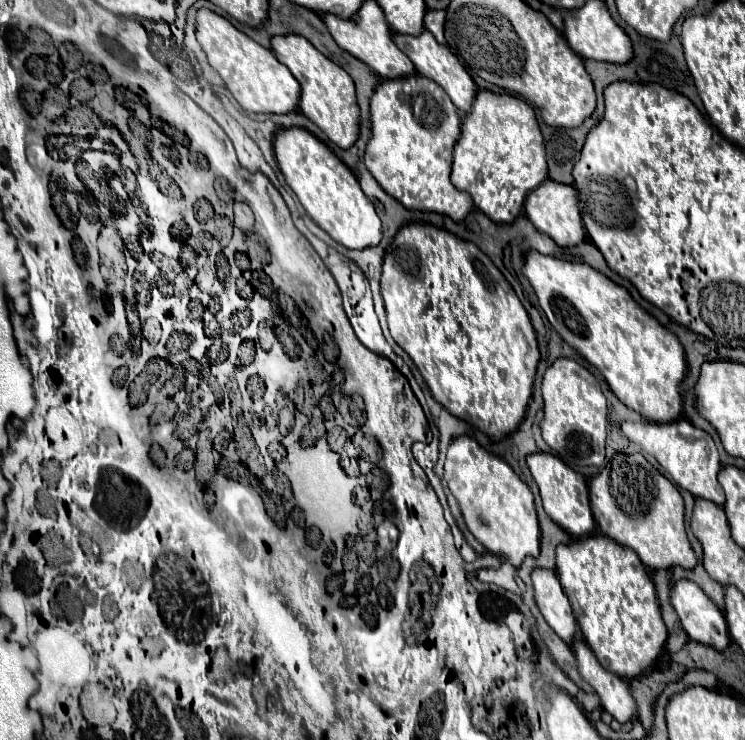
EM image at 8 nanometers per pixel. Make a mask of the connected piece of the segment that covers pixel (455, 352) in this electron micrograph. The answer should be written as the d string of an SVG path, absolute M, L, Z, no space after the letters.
M417 222L417 224L407 224L403 226L397 236L393 238L393 242L387 246L385 252L385 262L383 262L383 274L381 274L381 294L385 300L385 310L387 310L387 322L389 322L389 332L393 336L393 340L411 356L411 360L415 362L415 366L419 368L419 372L423 374L433 398L445 408L449 410L453 416L473 424L475 428L479 428L481 432L485 432L491 440L501 440L505 434L511 434L517 430L519 422L525 416L527 404L531 400L531 392L533 392L533 378L535 378L535 368L539 362L539 348L537 348L537 338L535 338L535 330L533 324L529 320L529 314L525 312L523 304L519 302L515 290L509 286L509 282L505 280L505 276L495 268L495 264L473 244L473 252L469 250L469 244L461 238L457 238L455 234L435 228L431 224L425 222Z

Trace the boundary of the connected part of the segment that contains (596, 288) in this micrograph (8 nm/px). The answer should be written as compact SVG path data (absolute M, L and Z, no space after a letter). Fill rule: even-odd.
M527 252L523 262L523 274L531 282L539 306L543 308L549 324L561 334L561 338L575 348L591 366L599 370L599 374L607 380L613 394L631 410L639 412L643 418L651 422L673 422L681 416L681 394L679 382L685 376L685 354L679 338L663 328L651 314L647 314L631 294L603 276L599 270L591 268L583 262L569 262L557 256L545 256L541 252Z

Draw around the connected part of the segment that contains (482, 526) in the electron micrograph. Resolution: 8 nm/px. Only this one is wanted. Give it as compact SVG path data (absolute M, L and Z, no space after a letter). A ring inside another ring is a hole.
M459 436L451 442L445 460L445 480L455 496L469 532L493 554L521 566L527 554L539 554L539 524L529 486L499 456L487 452L477 440Z

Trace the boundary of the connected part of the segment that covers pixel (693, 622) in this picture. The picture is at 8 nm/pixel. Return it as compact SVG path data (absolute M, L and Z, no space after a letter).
M679 580L671 588L671 606L691 640L723 650L729 644L729 632L721 610L691 580Z

